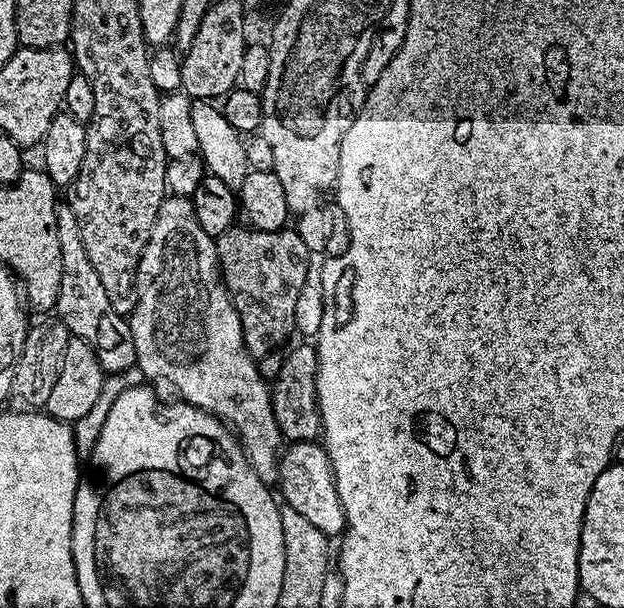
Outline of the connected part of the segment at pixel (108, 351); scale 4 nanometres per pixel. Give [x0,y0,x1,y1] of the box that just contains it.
[55,201,137,374]

